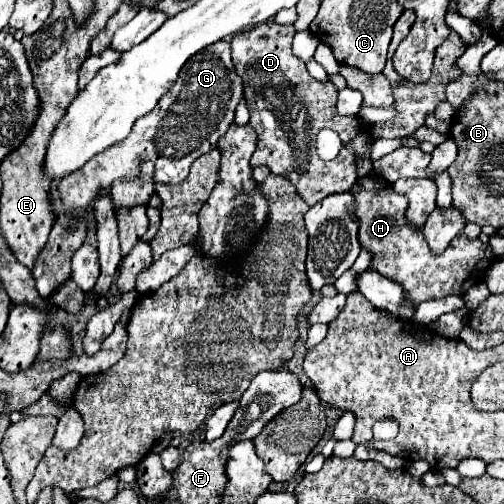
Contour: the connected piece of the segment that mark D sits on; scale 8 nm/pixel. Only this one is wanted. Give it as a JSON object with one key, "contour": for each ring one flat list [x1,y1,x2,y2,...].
{"contour":[[269,19,245,33,233,35,231,51,235,71,243,79,251,125,257,133,257,149,251,157,251,165,267,165,271,173,287,177,301,199,307,205,315,205,331,193,349,191,357,181,355,153,341,149,333,161,319,159,315,153,317,133,323,127,333,127,345,145,351,137,361,133,361,119,337,115,337,89,333,83,319,83,309,75,305,63,291,51,293,37,293,25,277,25]]}

